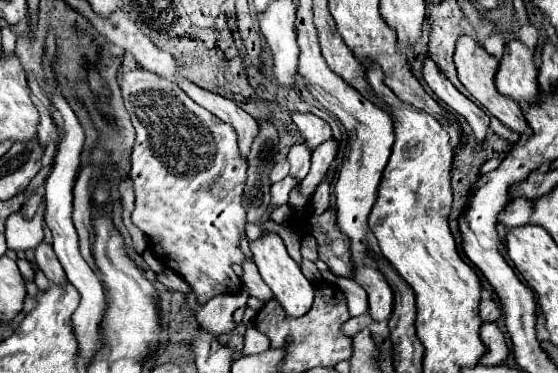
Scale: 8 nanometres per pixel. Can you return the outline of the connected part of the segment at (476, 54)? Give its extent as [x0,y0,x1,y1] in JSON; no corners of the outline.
[453,35,531,135]

